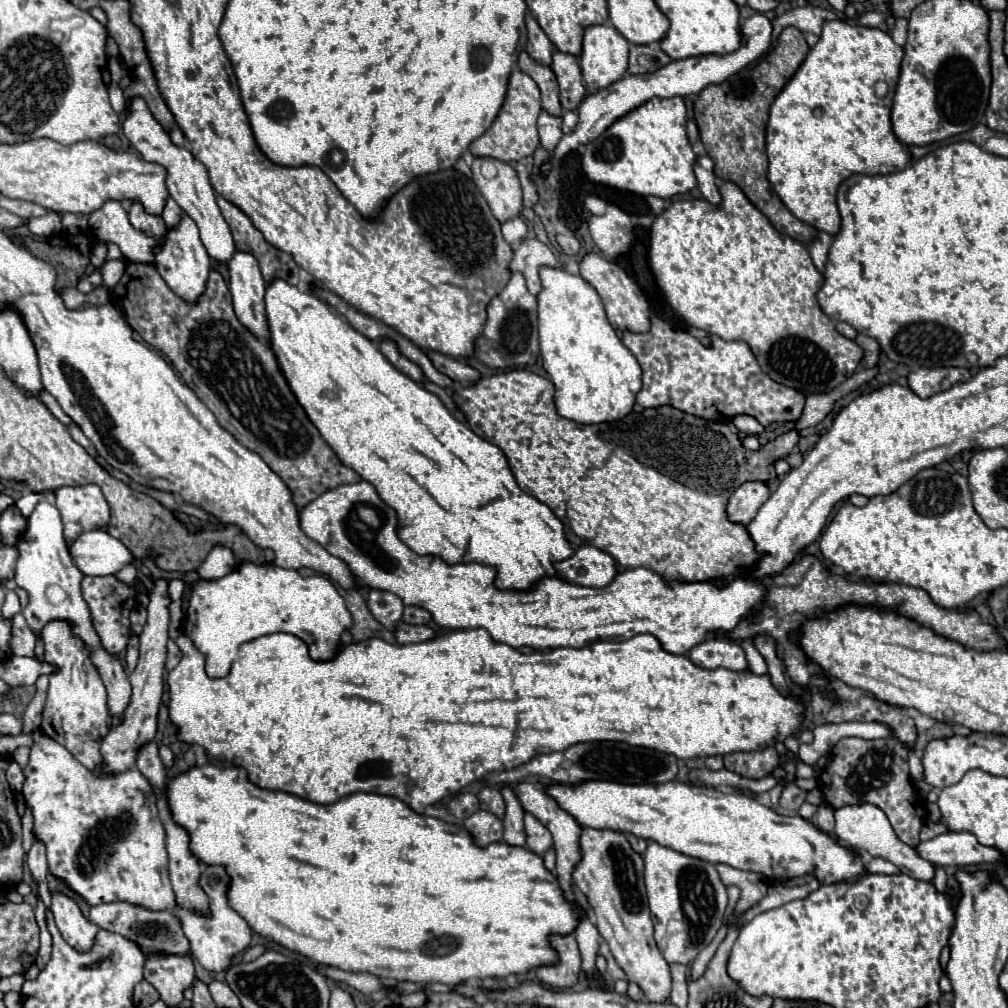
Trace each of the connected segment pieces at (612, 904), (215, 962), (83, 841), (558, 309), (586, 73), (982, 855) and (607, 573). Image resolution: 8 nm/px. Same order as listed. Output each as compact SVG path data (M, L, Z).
M584 828L580 836L580 848L582 860L576 866L572 878L576 890L586 902L586 908L594 910L596 926L602 938L610 944L610 950L620 968L626 972L628 982L638 984L648 1002L666 1002L670 998L672 978L670 968L654 942L654 924L648 912L642 876L642 856L630 848L622 832L614 830Z
M204 866L202 876L200 876L200 886L210 896L212 916L210 918L196 916L196 914L182 910L182 908L176 912L176 916L180 916L184 934L190 940L190 948L192 948L194 958L210 972L226 972L232 966L234 956L240 954L240 950L246 950L250 944L250 938L252 938L252 930L248 928L246 920L238 912L234 912L226 902L228 884L230 884L230 878L222 866Z
M36 732L30 760L24 766L24 778L22 794L34 816L32 832L36 840L46 846L48 870L52 876L66 882L66 886L82 896L88 906L96 906L100 902L128 902L154 912L172 910L176 906L176 896L168 880L164 824L158 814L156 796L152 800L154 790L138 770L96 776L88 768L80 766L56 740Z
M540 268L542 292L538 294L538 332L540 332L540 356L542 366L548 372L556 394L556 410L560 416L574 420L576 424L602 424L618 422L632 412L636 404L636 394L642 388L642 368L634 354L622 344L616 330L608 324L604 306L596 290L566 270Z
M594 24L584 30L582 52L578 56L584 84L594 92L620 80L628 68L628 40L612 24Z
M944 832L916 846L920 858L934 866L968 866L982 862L1000 862L996 848L980 846L970 832Z
M592 546L578 548L572 558L556 564L556 570L564 580L590 588L604 588L604 584L610 584L618 574L616 560Z

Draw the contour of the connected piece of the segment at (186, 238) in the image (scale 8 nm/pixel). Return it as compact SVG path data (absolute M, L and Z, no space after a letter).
M182 216L180 222L166 232L166 240L156 254L156 266L160 276L166 280L166 284L184 300L196 300L200 292L204 292L204 280L208 280L208 270L212 266L212 260L200 240L200 232L196 228L196 222L190 216Z

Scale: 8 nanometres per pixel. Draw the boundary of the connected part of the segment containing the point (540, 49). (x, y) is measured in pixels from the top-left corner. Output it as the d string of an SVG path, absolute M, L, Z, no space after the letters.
M528 12L526 14L526 28L528 28L528 44L526 52L534 58L540 60L540 64L550 64L552 62L552 42L540 28L540 24L534 20L534 16Z

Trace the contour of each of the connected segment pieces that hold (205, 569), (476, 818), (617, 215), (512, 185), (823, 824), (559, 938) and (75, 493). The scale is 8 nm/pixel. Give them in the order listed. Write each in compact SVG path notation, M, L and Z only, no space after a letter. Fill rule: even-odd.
M216 546L196 572L198 572L198 580L220 580L234 568L236 568L236 562L234 562L232 550Z
M480 810L468 816L462 826L468 830L474 844L480 848L486 848L492 842L502 842L502 822L490 812Z
M608 204L602 216L592 216L588 220L588 228L596 246L610 260L614 260L618 254L624 254L630 248L634 236L634 226L630 216L614 204Z
M474 158L472 162L472 178L478 184L482 196L486 198L488 206L492 208L492 214L504 222L508 218L520 216L522 212L522 190L520 190L520 180L516 170L502 160L494 160L494 158ZM484 162L492 162L498 170L498 174L492 180L486 180L480 172L480 166Z
M820 804L818 809L810 819L810 822L823 832L828 833L828 835L834 838L839 844L842 844L839 838L832 832L832 830L834 830L834 810L828 808L828 804Z
M550 934L548 942L550 948L558 952L558 962L538 966L538 980L552 988L572 986L580 976L580 952L574 934Z
M78 486L78 488L60 488L56 490L56 508L62 514L64 536L72 542L80 532L102 530L110 520L108 502L98 486Z

